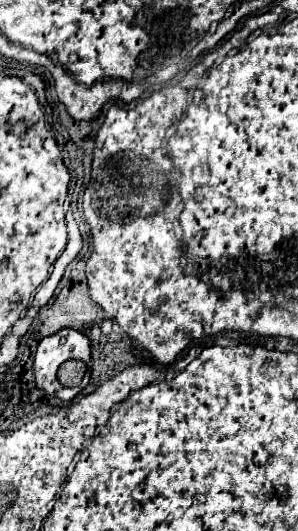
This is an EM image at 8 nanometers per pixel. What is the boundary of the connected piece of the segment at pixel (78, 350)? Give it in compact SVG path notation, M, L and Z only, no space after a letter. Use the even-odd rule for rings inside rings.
M62 329L56 335L44 337L38 345L34 359L36 387L44 389L50 395L60 391L62 385L58 383L56 371L68 359L80 359L84 363L92 361L90 341L84 333L76 329Z

